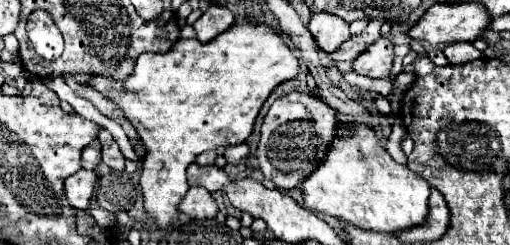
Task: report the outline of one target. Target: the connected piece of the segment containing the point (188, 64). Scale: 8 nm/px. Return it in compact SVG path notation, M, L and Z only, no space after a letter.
M246 16L244 20L230 26L230 30L214 38L214 42L202 44L196 38L190 38L190 40L178 40L164 54L152 54L152 52L140 54L136 60L134 74L124 82L114 82L104 76L92 76L88 86L104 94L106 98L114 100L124 110L126 118L134 124L136 132L140 134L140 140L146 144L148 152L144 156L142 174L140 174L144 208L148 216L152 216L158 228L168 228L178 220L176 216L178 204L188 192L186 168L196 160L198 154L206 150L216 150L246 142L248 136L252 134L254 120L266 98L272 94L272 90L278 84L296 78L298 72L300 72L300 60L286 46L280 32L274 30L270 24L266 24L264 18Z

